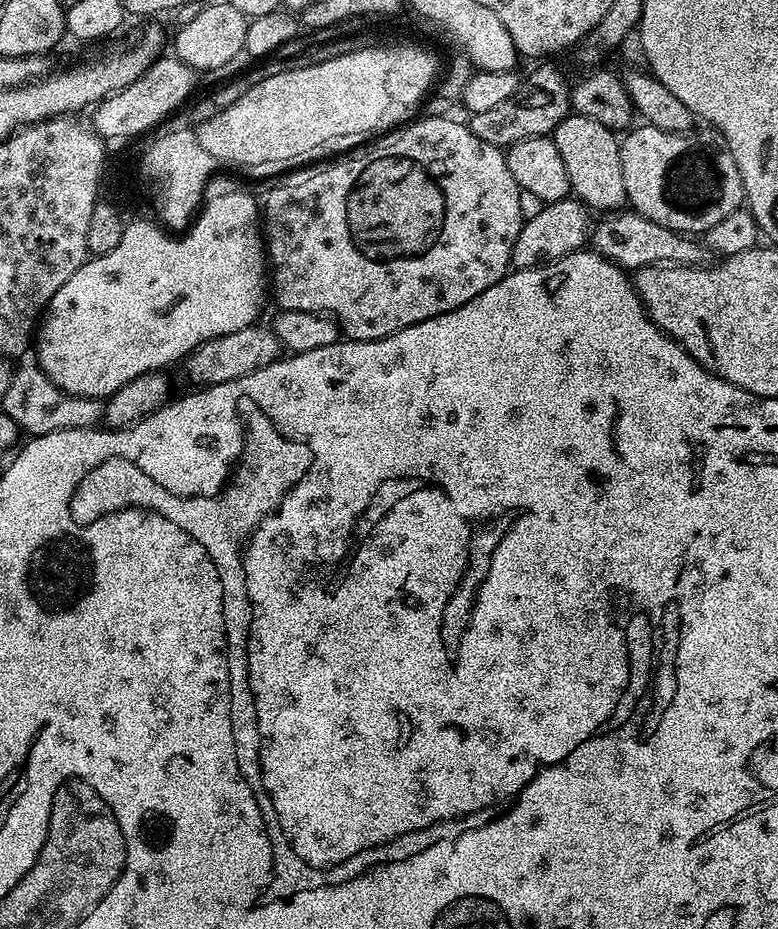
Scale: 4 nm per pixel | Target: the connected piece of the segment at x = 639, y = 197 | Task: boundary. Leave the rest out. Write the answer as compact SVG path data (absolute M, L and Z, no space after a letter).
M700 126L691 132L667 132L639 127L633 127L627 133L629 136L620 140L622 178L626 182L628 204L634 211L650 218L650 222L658 222L658 226L666 226L675 232L703 234L722 218L728 218L728 215L742 208L746 197L742 174L738 174L738 162L734 162L734 154L730 154L722 134L715 128Z

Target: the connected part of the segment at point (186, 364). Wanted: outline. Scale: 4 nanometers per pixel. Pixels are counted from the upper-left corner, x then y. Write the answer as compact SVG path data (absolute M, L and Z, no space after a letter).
M257 322L246 326L242 330L234 330L234 334L219 336L197 346L189 352L183 361L184 372L193 380L193 385L207 386L221 384L231 380L241 380L246 374L254 374L266 366L270 366L275 360L281 359L282 345L271 330L271 327Z

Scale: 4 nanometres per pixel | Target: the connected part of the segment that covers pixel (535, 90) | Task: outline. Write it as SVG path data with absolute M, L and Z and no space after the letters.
M540 68L537 72L532 72L519 85L516 92L506 98L504 102L499 102L498 106L491 107L490 110L482 113L471 114L467 121L467 126L471 132L478 134L482 142L490 142L501 150L507 149L509 144L517 144L526 138L538 138L539 136L551 136L553 130L558 126L558 122L563 120L570 112L570 80L567 80L556 68Z

